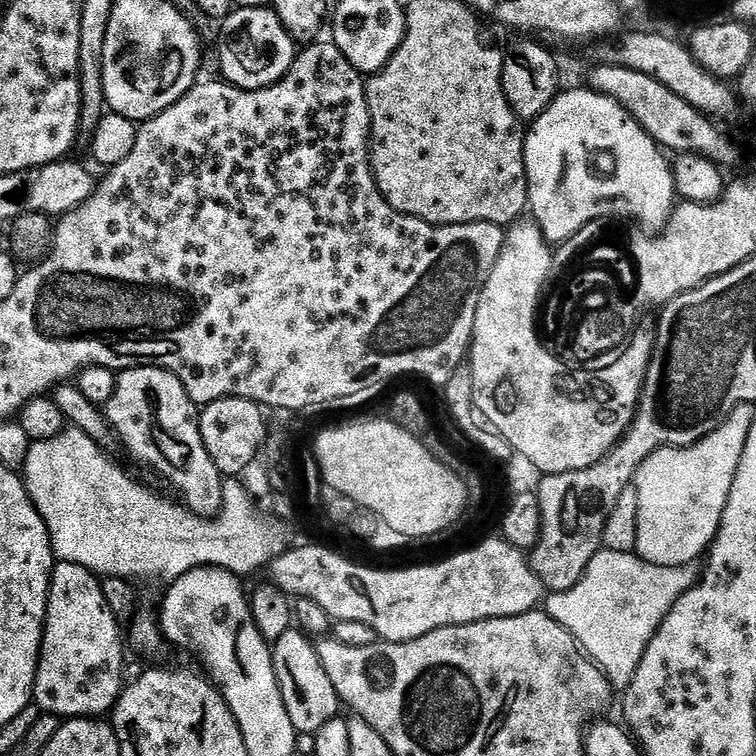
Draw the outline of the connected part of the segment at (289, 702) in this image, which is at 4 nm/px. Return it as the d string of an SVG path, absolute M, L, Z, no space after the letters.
M293 630L282 634L272 645L274 674L282 690L282 702L286 702L286 714L294 722L297 733L314 734L326 722L337 719L342 705L339 694L330 686L330 677L322 670L322 662L316 653L315 643L303 631Z

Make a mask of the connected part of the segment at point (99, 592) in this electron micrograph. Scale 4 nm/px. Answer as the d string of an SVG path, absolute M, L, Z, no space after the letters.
M63 562L53 567L34 689L34 703L41 713L61 718L100 718L111 713L125 683L120 628L95 572Z

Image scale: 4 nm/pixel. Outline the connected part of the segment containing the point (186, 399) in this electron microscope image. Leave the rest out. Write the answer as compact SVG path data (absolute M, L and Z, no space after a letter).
M125 368L117 375L116 389L114 390L114 398L110 398L108 404L103 405L102 411L108 417L108 426L112 429L115 439L124 443L124 448L141 464L144 468L149 468L152 472L157 472L162 479L168 484L176 487L176 492L181 501L186 505L188 511L195 516L203 516L211 518L219 514L220 509L224 506L224 484L218 466L214 466L214 462L210 462L210 454L206 454L206 446L202 446L202 430L200 429L200 414L198 405L190 398L190 394L186 394L186 390L182 386L182 382L174 373L168 372L164 368Z

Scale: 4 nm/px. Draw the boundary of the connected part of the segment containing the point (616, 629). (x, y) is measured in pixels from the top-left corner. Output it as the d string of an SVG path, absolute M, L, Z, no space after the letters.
M605 547L590 558L590 566L586 566L586 574L578 578L577 584L547 597L546 611L604 669L604 677L613 689L623 690L630 686L642 654L646 654L674 602L693 588L701 575L696 564L654 566L635 551L615 552Z

